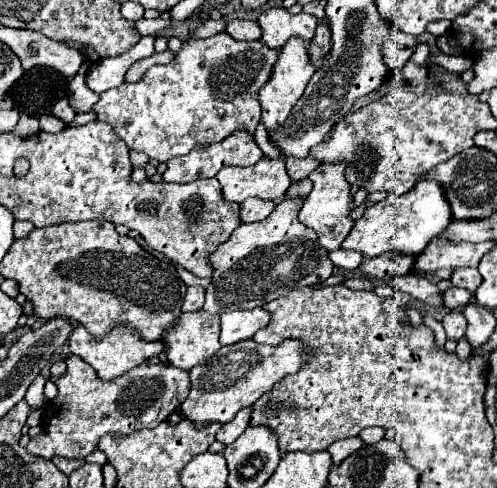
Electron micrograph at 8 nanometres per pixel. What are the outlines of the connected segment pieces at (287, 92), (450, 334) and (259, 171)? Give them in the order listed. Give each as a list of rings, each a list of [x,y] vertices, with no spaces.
[[[291,37],[279,51],[279,59],[275,61],[275,67],[271,71],[271,79],[259,89],[259,101],[261,101],[261,107],[263,107],[261,123],[265,123],[267,131],[273,131],[275,127],[279,127],[287,119],[289,111],[293,109],[293,105],[303,95],[303,91],[305,91],[305,87],[307,87],[307,83],[309,83],[309,79],[313,77],[315,71],[317,69],[309,61],[307,41]]]
[[[459,311],[447,313],[441,323],[443,323],[443,327],[445,327],[447,339],[459,341],[459,339],[465,335],[465,317],[463,317]]]
[[[259,159],[251,167],[223,167],[217,181],[221,183],[223,199],[229,203],[243,203],[249,197],[259,199],[283,199],[291,187],[291,179],[281,159]]]

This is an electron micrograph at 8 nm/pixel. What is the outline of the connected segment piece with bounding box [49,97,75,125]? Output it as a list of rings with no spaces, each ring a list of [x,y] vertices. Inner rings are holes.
[[[63,97],[63,99],[59,99],[51,109],[49,109],[55,117],[59,117],[65,125],[69,125],[71,121],[73,121],[73,117],[75,117],[75,111],[71,109],[71,105],[69,105],[69,101]]]

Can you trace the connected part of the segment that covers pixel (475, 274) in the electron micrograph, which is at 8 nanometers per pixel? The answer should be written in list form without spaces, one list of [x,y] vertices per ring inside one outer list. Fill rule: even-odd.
[[[461,267],[461,269],[455,269],[453,277],[451,277],[451,283],[455,287],[463,287],[467,291],[471,291],[471,295],[475,293],[475,289],[479,287],[481,283],[481,275],[477,269],[469,269],[469,267]]]

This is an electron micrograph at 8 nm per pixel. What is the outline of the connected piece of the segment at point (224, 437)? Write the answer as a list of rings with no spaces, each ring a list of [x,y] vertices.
[[[249,407],[241,409],[241,411],[235,415],[235,419],[233,419],[231,423],[223,425],[223,427],[217,431],[215,439],[217,439],[219,443],[223,443],[223,445],[233,443],[233,441],[235,441],[235,439],[245,431],[245,429],[247,429],[249,419],[251,419],[251,409],[249,409]]]

